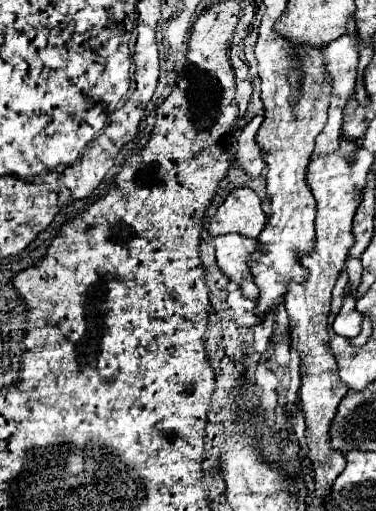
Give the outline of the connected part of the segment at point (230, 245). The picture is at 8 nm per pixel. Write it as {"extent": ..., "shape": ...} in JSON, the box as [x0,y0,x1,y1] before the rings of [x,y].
{"extent":[211,233,259,301],"shape":[[[229,233],[213,237],[211,243],[215,245],[215,255],[221,271],[231,279],[237,281],[243,295],[257,301],[259,287],[255,283],[255,277],[249,269],[249,257],[259,249],[259,241],[245,237],[241,233]]]}

